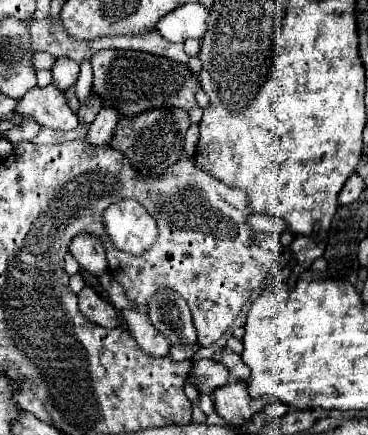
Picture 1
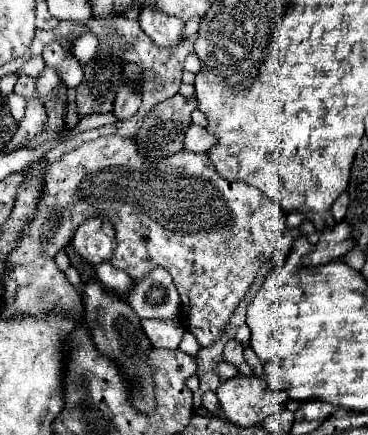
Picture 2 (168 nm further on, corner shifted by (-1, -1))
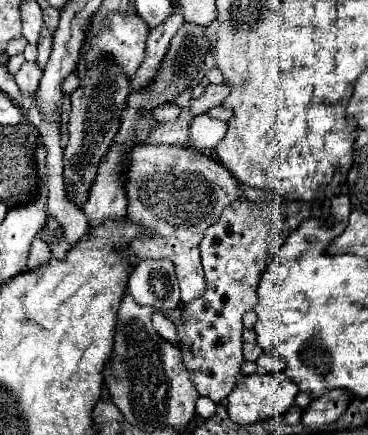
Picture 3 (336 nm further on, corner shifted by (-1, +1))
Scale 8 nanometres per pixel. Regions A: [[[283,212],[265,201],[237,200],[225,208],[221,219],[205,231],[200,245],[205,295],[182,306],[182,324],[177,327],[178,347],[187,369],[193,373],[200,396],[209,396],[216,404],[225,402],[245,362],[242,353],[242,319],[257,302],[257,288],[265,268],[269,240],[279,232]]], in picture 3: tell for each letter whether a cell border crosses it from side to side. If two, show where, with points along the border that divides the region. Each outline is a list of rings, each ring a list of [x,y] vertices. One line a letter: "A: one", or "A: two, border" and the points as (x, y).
A: one

